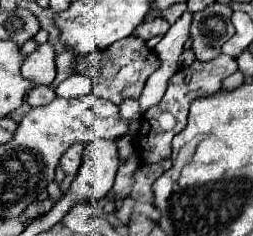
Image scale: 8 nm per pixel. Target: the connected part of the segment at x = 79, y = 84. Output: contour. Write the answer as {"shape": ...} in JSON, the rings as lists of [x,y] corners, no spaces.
{"shape":[[[74,73],[56,87],[56,93],[58,93],[58,97],[88,95],[88,93],[92,93],[92,81],[90,81],[90,77],[82,75],[82,73]]]}

